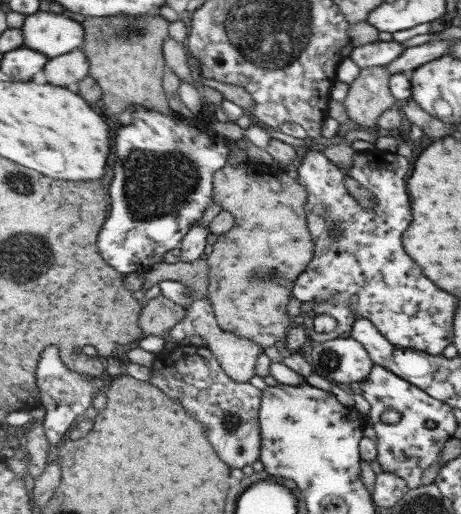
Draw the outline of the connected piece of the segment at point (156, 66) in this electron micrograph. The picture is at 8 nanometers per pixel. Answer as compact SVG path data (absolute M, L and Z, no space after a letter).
M107 16L107 18L89 18L83 22L89 32L87 42L82 47L85 55L92 63L91 75L104 90L103 108L107 114L121 114L131 105L145 105L175 116L169 106L165 93L165 74L167 74L167 58L165 58L165 42L169 40L169 20L163 16Z

